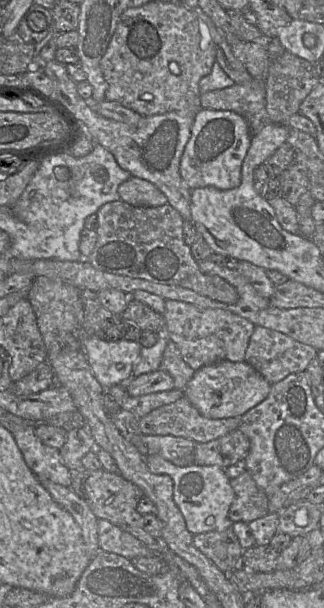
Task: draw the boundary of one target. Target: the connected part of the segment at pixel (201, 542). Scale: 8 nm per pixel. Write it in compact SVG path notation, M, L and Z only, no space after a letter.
M230 523L221 531L194 535L193 544L221 571L227 574L241 567L244 550Z

